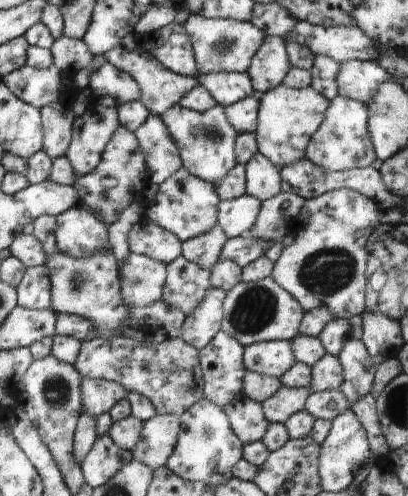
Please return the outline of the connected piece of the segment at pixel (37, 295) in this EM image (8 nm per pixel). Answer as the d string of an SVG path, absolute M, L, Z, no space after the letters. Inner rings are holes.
M47 265L27 267L16 288L17 306L39 310L52 308L50 268Z

